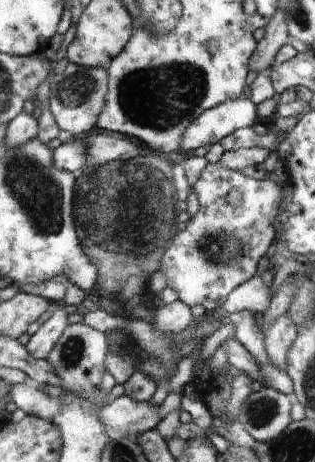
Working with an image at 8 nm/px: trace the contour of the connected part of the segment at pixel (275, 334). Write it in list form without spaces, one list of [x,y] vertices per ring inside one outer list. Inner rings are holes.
[[[285,314],[280,316],[263,334],[269,362],[285,371],[288,365],[286,356],[297,338],[298,326]]]

